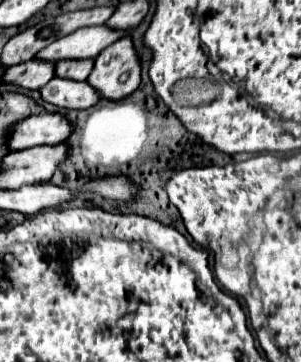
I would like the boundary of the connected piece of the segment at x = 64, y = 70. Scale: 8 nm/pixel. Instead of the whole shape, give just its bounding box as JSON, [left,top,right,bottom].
[55,59,93,81]

